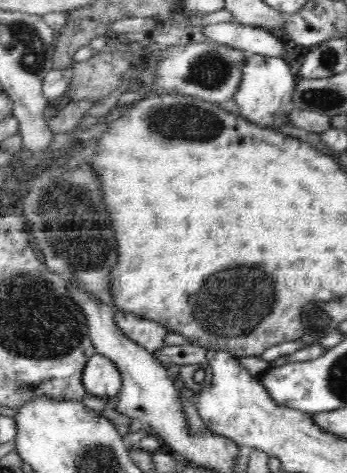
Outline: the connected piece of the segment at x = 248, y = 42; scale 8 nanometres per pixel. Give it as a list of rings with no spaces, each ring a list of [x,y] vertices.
[[[239,22],[209,24],[203,33],[213,41],[245,50],[248,57],[264,55],[283,58],[283,41],[266,28]]]

